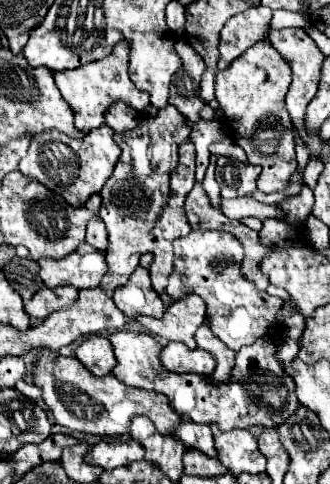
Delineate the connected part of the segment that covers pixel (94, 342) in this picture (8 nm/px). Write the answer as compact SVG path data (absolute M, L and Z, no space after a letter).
M91 336L81 342L81 346L77 348L77 358L95 378L103 378L115 368L111 342L103 336Z

